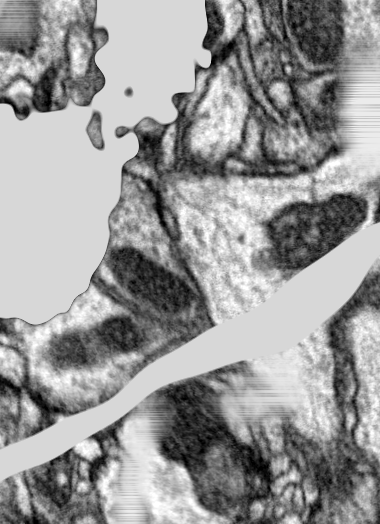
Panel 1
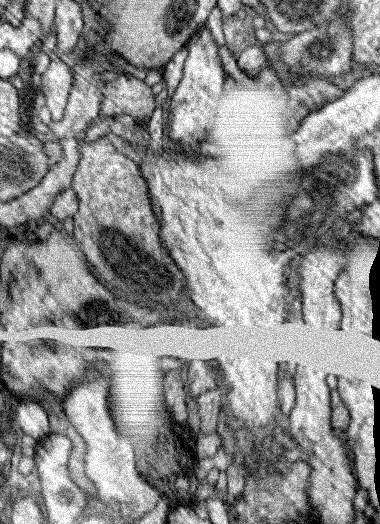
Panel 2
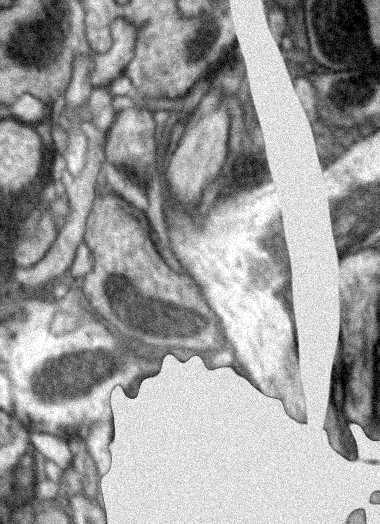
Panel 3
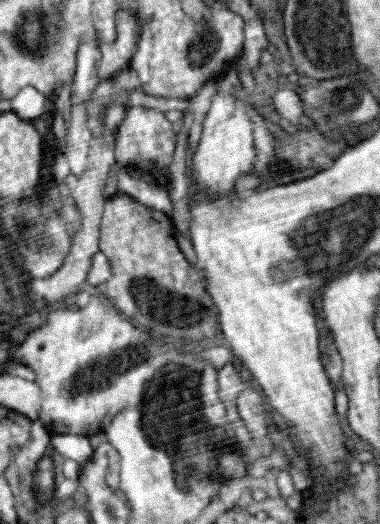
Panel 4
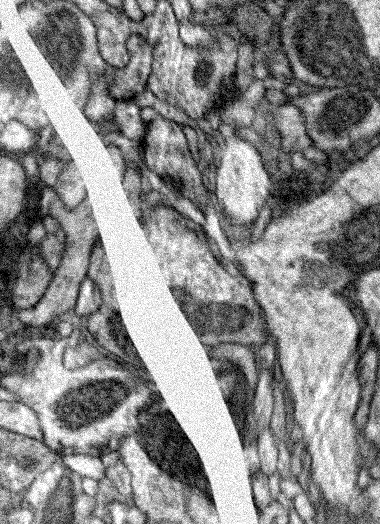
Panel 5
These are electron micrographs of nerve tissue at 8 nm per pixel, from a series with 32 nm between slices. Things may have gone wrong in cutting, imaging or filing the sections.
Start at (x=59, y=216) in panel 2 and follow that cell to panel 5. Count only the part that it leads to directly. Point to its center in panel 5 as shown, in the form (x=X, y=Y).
(x=91, y=297)

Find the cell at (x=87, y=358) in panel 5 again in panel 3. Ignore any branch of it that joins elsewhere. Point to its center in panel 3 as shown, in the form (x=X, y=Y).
(x=62, y=324)

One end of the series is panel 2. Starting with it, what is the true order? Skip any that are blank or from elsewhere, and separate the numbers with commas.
2, 1, 4, 3, 5

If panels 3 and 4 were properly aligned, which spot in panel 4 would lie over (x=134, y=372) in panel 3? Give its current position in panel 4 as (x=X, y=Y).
(x=157, y=362)

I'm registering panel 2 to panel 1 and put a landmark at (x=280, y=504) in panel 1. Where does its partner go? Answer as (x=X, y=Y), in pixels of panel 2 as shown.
(x=203, y=487)

